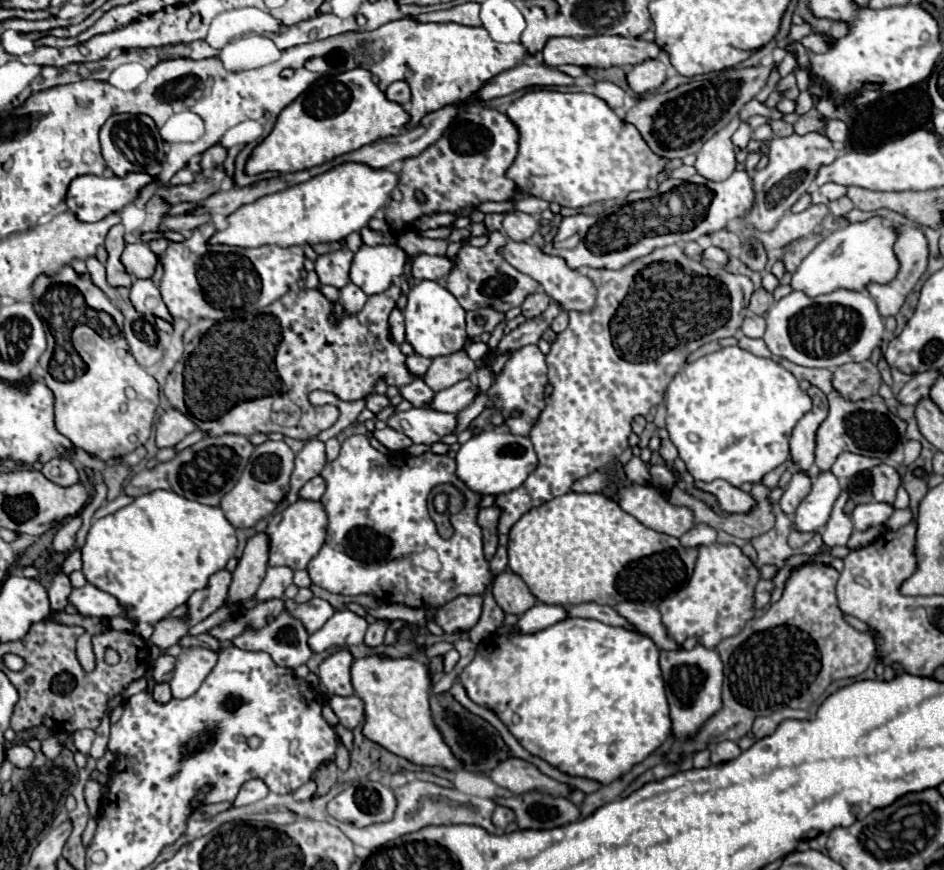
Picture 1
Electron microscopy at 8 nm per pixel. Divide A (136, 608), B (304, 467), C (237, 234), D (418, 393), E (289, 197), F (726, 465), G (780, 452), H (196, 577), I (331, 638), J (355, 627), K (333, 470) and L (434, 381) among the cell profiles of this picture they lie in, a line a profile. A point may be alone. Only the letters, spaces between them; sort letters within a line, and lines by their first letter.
A H
B
C E
D
F G
I J
K
L

